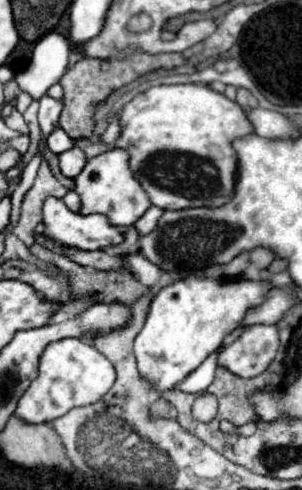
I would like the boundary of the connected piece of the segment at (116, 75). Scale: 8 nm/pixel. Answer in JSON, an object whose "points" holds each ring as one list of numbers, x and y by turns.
{"points":[[136,52,128,56,126,60,94,60,94,58,82,58,76,62,62,78,64,88,64,112,62,112,62,128,72,140,80,138,92,138,94,136,94,114,104,104,104,100,116,90,124,88,126,84,134,82,136,78,154,72,158,68,178,68,188,62,182,54,156,54,158,58,152,58,152,54]]}

